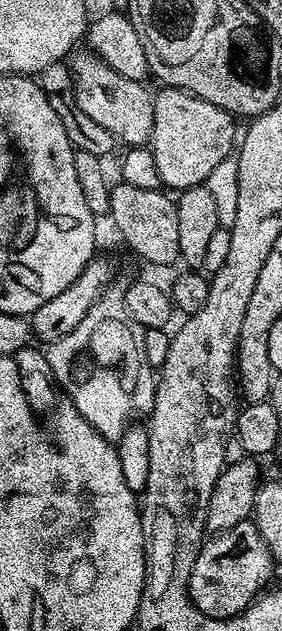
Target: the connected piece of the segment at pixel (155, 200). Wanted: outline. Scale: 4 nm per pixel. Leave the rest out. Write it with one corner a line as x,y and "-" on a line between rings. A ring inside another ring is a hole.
124,182
114,183
109,190
109,216
117,227
122,242
139,259
146,260
149,264
158,264
161,268
181,260
179,214
174,197
168,191
161,188
142,190
140,186
131,186

